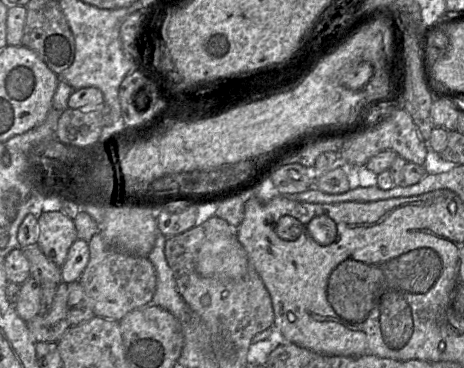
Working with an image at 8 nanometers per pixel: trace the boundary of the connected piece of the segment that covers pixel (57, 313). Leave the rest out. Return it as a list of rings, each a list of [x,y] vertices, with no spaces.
[[[58,284],[51,308],[46,314],[37,314],[31,320],[25,321],[36,342],[58,343],[70,327],[67,319],[68,284]]]

